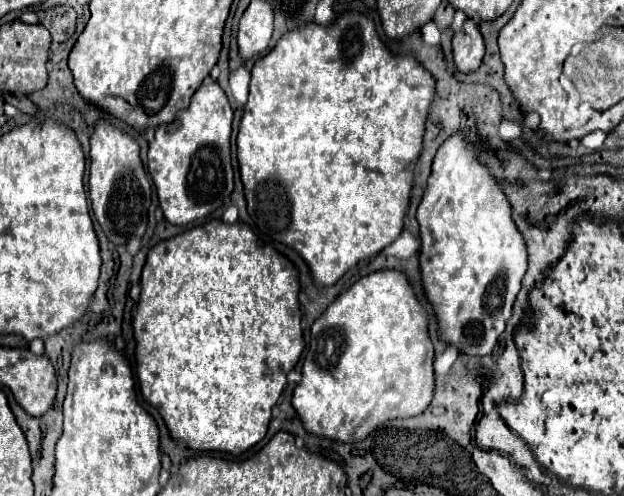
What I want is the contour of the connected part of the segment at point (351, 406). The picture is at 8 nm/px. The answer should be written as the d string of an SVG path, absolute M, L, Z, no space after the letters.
M380 269L358 279L314 321L302 381L294 389L292 405L310 433L342 443L362 441L380 423L420 415L430 405L436 387L432 363L434 345L428 335L428 313L424 305L418 301L404 271Z

